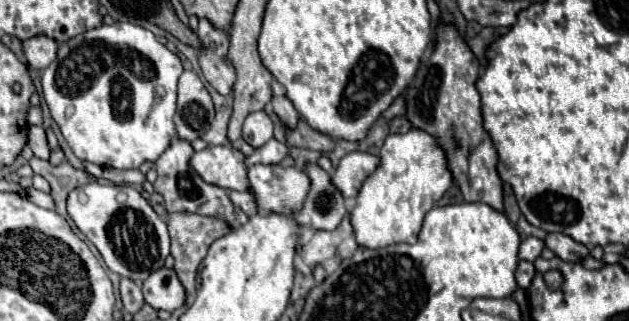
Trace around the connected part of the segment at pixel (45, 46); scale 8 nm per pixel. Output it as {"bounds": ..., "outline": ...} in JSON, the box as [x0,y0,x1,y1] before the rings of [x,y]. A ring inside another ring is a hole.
{"bounds":[23,36,59,70],"outline":[[[37,36],[37,38],[29,38],[23,42],[23,52],[27,58],[27,66],[29,70],[43,70],[47,68],[57,54],[59,44],[47,36]]]}

